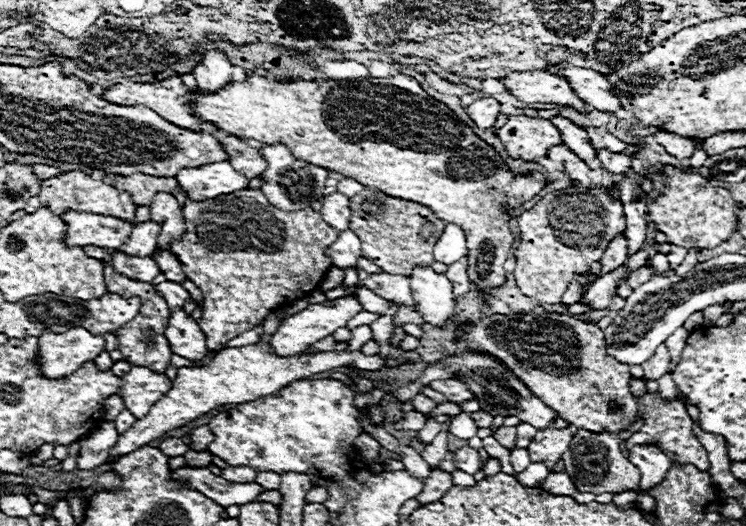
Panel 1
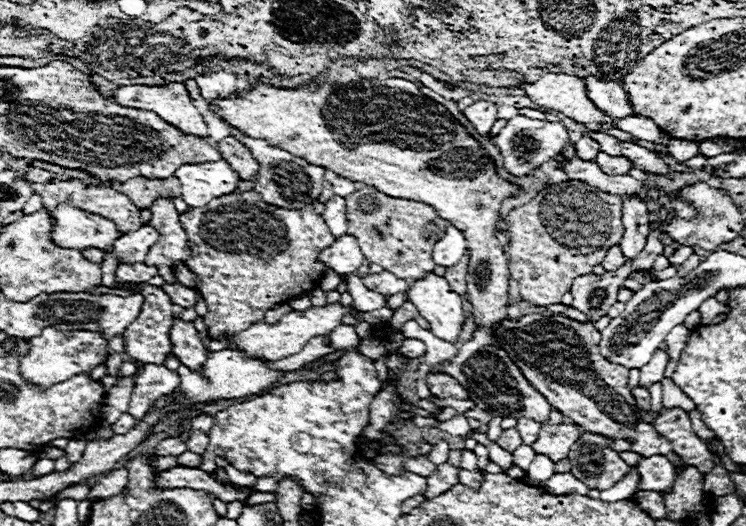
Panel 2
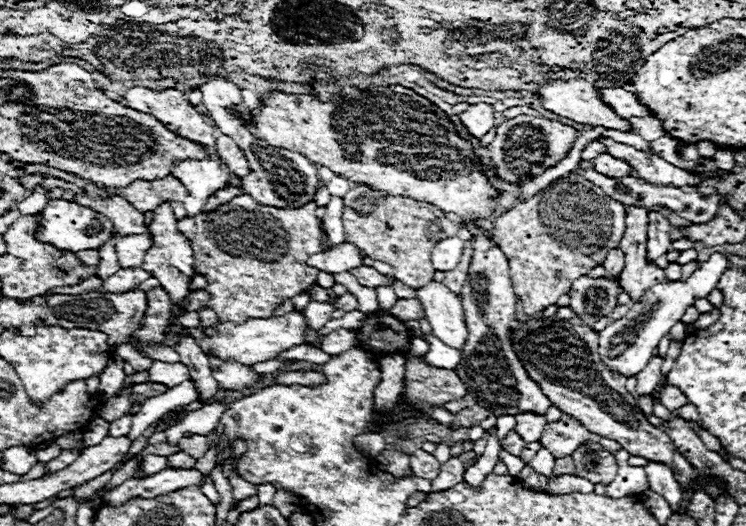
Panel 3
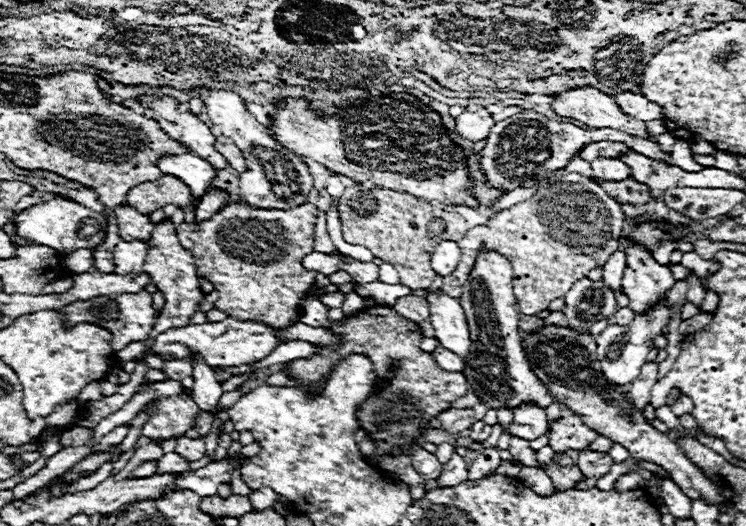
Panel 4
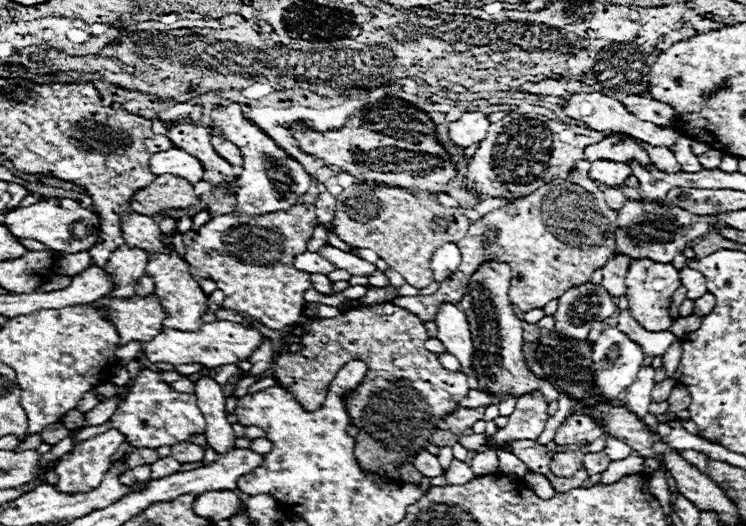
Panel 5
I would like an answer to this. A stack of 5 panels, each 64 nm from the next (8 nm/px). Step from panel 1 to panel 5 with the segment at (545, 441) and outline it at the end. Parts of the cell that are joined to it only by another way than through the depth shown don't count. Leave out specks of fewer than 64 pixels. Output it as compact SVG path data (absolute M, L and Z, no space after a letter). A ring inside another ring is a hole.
M576 414L576 416L568 416L560 428L556 430L554 436L554 444L556 446L570 446L570 444L580 444L586 446L590 442L594 442L596 438L600 438L604 434L604 430L600 430L600 426L596 426L592 422L592 418Z

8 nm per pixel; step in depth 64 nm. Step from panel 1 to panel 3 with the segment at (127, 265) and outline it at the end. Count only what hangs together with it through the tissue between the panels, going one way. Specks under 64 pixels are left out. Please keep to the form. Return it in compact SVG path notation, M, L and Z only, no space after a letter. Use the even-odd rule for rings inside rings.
M120 268L114 276L110 276L108 280L102 282L102 292L128 292L134 286L138 286L140 282L148 280L152 276L152 272L144 270L144 268Z

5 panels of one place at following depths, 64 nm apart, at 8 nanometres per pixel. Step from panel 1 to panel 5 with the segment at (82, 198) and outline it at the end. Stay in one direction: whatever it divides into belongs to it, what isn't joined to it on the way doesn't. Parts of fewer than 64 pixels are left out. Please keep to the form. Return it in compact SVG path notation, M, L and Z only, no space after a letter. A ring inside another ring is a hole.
M128 212L120 216L122 224L122 238L128 246L140 246L142 250L148 250L148 254L164 250L164 244L160 242L160 228L150 216L142 216L136 212Z

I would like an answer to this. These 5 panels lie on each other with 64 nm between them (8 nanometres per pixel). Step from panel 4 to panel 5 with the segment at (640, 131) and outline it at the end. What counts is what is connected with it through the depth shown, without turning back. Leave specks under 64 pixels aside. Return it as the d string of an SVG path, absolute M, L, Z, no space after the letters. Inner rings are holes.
M582 92L582 94L572 94L572 96L566 96L564 98L564 114L570 116L570 118L576 118L576 120L582 120L588 128L596 128L596 130L614 130L614 132L624 132L624 134L630 134L638 140L644 140L652 146L664 146L664 148L670 148L676 144L676 140L680 138L680 134L676 134L676 130L672 128L658 128L654 126L652 122L642 122L638 120L634 114L628 114L628 110L614 98L610 96L604 96L604 94L596 94L596 92Z

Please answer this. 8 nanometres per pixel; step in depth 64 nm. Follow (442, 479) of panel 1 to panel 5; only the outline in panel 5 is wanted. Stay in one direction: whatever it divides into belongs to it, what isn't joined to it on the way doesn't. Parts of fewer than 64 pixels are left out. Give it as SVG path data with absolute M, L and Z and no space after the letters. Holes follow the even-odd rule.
M454 458L452 464L450 464L450 468L444 470L444 476L446 476L448 484L466 484L466 482L470 482L470 480L476 478L474 472L472 472L472 468L466 462L460 462L458 458Z

